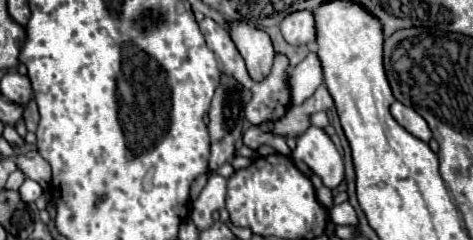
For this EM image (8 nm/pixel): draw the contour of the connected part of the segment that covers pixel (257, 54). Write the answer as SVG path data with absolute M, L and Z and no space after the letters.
M230 22L230 24L232 24L230 36L236 42L242 58L246 60L250 78L256 82L264 80L270 74L272 62L274 62L274 48L272 48L270 36L242 22Z

